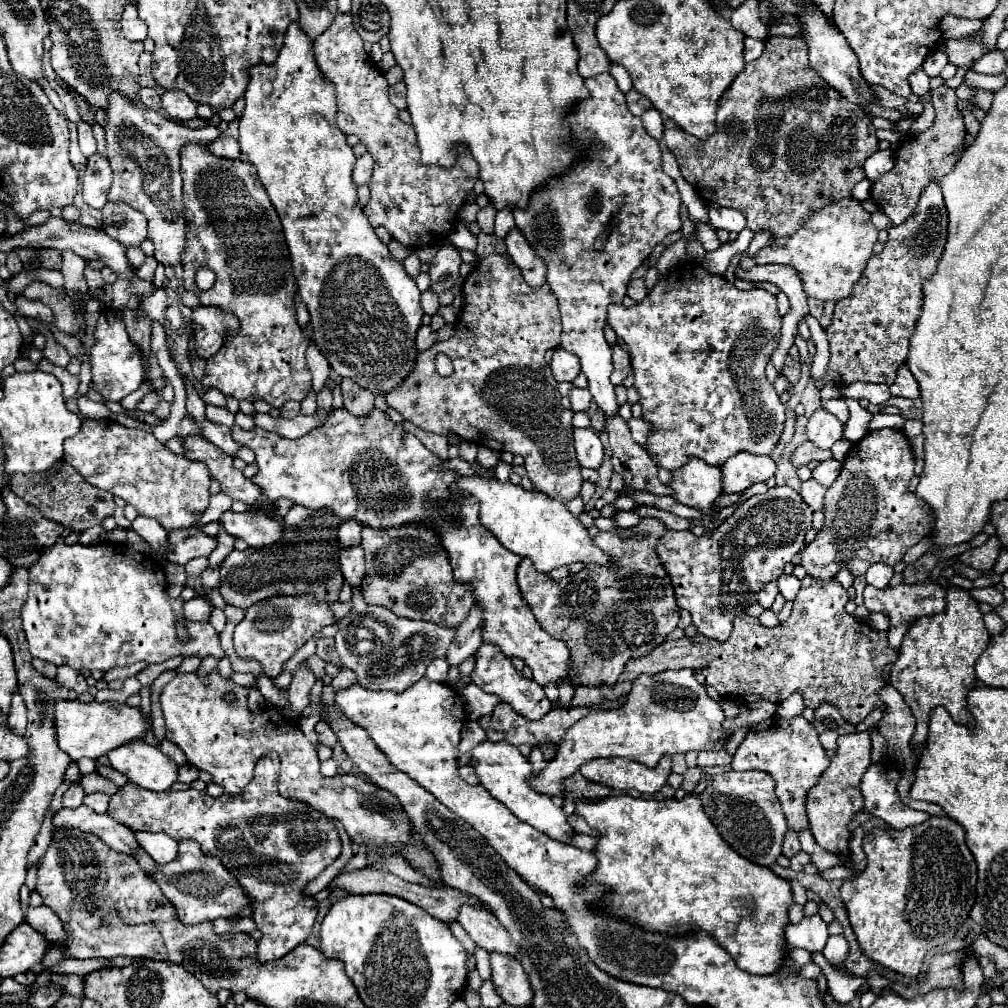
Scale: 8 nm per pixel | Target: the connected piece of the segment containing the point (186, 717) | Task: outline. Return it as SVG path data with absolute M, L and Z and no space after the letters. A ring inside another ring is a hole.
M219 672L209 674L207 686L197 674L177 674L161 692L161 708L167 724L165 738L185 752L189 764L209 772L227 794L243 792L253 778L257 760L265 756L265 752L275 750L281 758L277 782L281 796L307 802L327 818L339 820L355 844L391 848L411 842L413 824L397 796L355 774L321 776L317 752L305 734L293 726L293 722L287 720L285 724L285 718L273 708L251 712L247 708L247 694L247 688L221 678ZM227 694L233 694L235 700L227 702Z

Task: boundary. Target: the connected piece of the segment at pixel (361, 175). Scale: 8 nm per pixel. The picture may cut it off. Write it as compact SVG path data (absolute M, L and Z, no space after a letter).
M365 152L361 158L357 158L357 164L353 168L353 180L357 186L367 184L371 180L371 168L373 168L373 158L369 152Z

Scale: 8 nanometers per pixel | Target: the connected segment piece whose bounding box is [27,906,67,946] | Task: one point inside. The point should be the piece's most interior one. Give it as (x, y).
(42, 919)

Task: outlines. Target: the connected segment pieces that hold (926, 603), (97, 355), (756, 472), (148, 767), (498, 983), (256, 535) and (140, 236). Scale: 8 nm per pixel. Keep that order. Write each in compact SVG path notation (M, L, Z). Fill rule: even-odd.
M923 582L923 584L899 584L895 588L875 588L867 586L863 592L865 598L865 608L869 612L885 612L891 618L891 626L897 626L901 622L907 622L911 618L921 618L921 616L933 616L945 610L945 594L947 590L939 584L933 582Z
M101 310L99 320L95 324L93 338L95 340L89 350L91 372L93 372L93 390L97 390L107 400L121 402L127 394L135 392L141 386L141 382L145 380L145 360L143 360L141 348L129 340L125 322L119 316L115 316L111 310Z
M739 452L731 456L721 466L723 494L745 492L757 482L765 482L775 474L775 462L769 456L753 456L749 452Z
M143 740L115 748L107 756L115 770L125 774L133 784L141 788L167 792L177 782L179 766L159 748L153 748Z
M491 954L493 968L493 984L499 996L511 1006L531 1006L533 990L529 984L529 976L517 960L509 960L501 954Z
M231 510L223 514L221 524L231 536L245 540L249 548L273 546L281 540L281 534L285 530L285 526L277 518L257 514L235 514Z
M107 202L101 210L105 232L123 246L141 246L147 238L145 216L127 204Z

